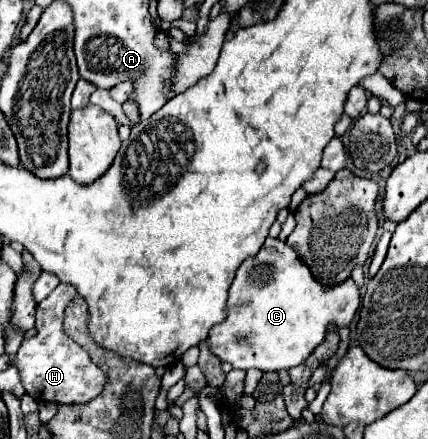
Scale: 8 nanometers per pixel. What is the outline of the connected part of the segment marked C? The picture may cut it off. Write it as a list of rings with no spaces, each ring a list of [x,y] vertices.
[[[267,238],[257,256],[249,256],[229,288],[227,318],[209,332],[211,352],[233,368],[289,370],[303,364],[325,340],[329,326],[347,328],[359,308],[359,288],[349,278],[333,286],[317,282],[297,252],[283,240]]]

